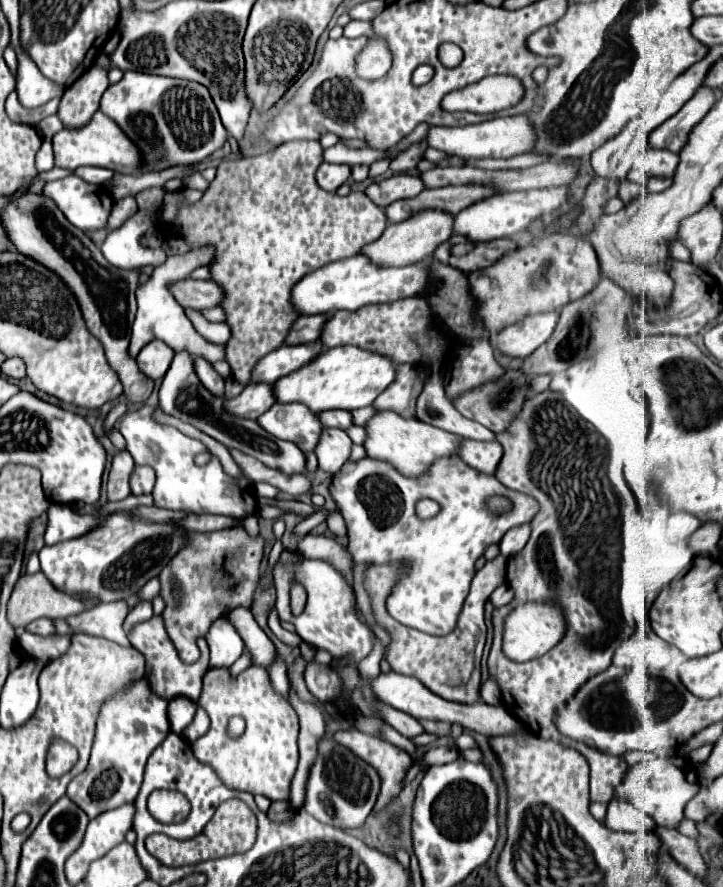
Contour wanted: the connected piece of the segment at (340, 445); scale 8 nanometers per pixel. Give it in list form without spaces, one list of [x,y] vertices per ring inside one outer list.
[[[324,428],[324,434],[320,436],[320,442],[314,450],[318,456],[320,470],[336,474],[350,458],[350,448],[352,448],[352,440],[344,430]]]

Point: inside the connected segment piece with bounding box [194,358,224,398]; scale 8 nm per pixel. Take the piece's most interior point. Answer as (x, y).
(212, 382)

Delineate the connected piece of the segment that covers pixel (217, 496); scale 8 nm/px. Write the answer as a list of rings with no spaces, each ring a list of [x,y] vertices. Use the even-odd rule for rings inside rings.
[[[142,406],[140,410],[126,414],[120,422],[120,432],[126,438],[128,452],[132,454],[136,466],[152,466],[156,470],[158,480],[152,492],[154,506],[194,514],[220,514],[234,520],[244,520],[246,516],[254,514],[256,508],[244,502],[240,482],[224,472],[218,458],[212,458],[206,466],[198,466],[194,462],[196,454],[206,452],[206,446],[202,442],[184,436],[172,426],[162,426],[154,422],[152,412],[154,408]]]

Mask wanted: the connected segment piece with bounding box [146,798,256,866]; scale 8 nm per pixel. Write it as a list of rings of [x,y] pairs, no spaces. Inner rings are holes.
[[[232,798],[218,806],[216,814],[208,822],[206,830],[200,832],[200,836],[194,836],[190,840],[174,840],[174,842],[178,842],[180,846],[170,846],[170,838],[166,834],[152,834],[146,838],[146,848],[152,856],[156,856],[166,866],[184,866],[184,864],[194,864],[200,860],[242,854],[250,850],[252,844],[256,842],[256,816],[244,802],[240,802],[238,798]]]

